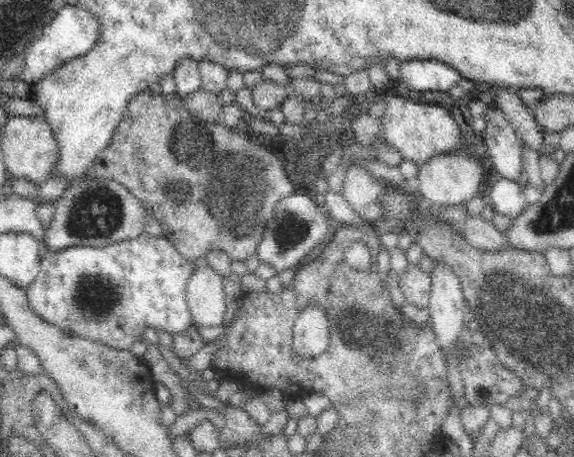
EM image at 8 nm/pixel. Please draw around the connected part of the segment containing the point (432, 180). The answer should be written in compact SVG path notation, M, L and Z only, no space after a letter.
M462 151L438 155L419 167L419 192L428 203L438 210L464 206L468 201L480 195L480 187L489 173L488 168L489 165L484 166L480 159L468 153L462 153Z

